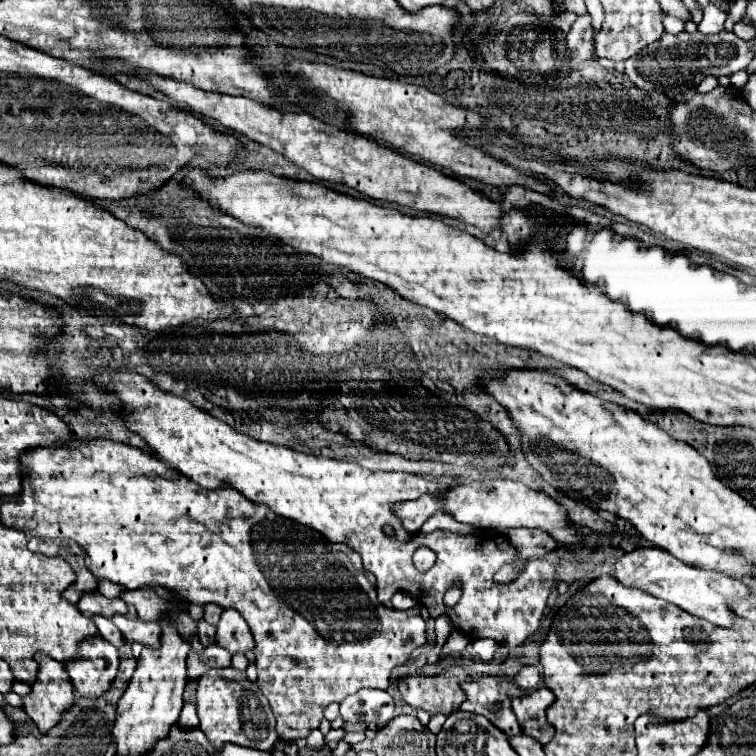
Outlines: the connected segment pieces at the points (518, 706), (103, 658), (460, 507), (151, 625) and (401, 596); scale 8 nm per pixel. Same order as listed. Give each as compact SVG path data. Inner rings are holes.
M537 688L529 696L519 696L511 698L511 708L521 724L523 734L535 738L543 746L553 738L555 728L545 720L545 710L547 706L555 700L553 692L549 688Z
M101 634L89 636L79 656L65 662L65 670L79 696L99 698L109 690L119 666L117 648L105 640Z
M489 480L489 482L473 482L473 484L461 484L447 490L447 494L423 494L423 498L397 502L393 506L395 514L399 514L403 528L409 532L417 532L423 522L433 516L435 512L447 512L459 522L473 524L475 528L483 530L507 530L507 528L539 528L547 534L551 534L555 540L565 544L579 544L581 538L575 530L569 526L567 512L545 492L531 490L523 482L515 480Z
M113 614L111 622L121 630L125 640L129 642L141 642L147 646L159 646L159 624L151 620L131 620L125 614Z
M397 591L392 599L392 605L397 610L408 610L414 607L417 604L417 600L415 600L412 596L409 596L406 592Z

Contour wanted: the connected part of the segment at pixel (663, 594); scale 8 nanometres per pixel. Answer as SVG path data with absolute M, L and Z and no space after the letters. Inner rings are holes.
M637 548L633 552L625 552L623 558L615 562L613 578L619 580L623 586L637 588L655 598L671 602L681 610L703 618L715 626L731 626L733 612L729 602L747 596L747 586L743 586L741 580L729 578L727 574L719 574L715 570L703 570L687 562L679 562L679 558L667 554L667 550L661 548Z

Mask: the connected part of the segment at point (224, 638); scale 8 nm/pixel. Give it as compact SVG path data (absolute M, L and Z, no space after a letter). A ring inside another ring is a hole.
M225 610L221 614L215 640L231 654L245 654L255 644L245 618L237 610Z

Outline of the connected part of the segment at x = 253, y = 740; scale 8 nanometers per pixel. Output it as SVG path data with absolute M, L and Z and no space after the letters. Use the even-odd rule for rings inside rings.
M219 668L217 676L203 676L197 680L197 716L199 728L205 732L209 742L221 750L225 742L249 746L257 750L271 750L277 742L275 716L257 682L247 680L237 668Z

